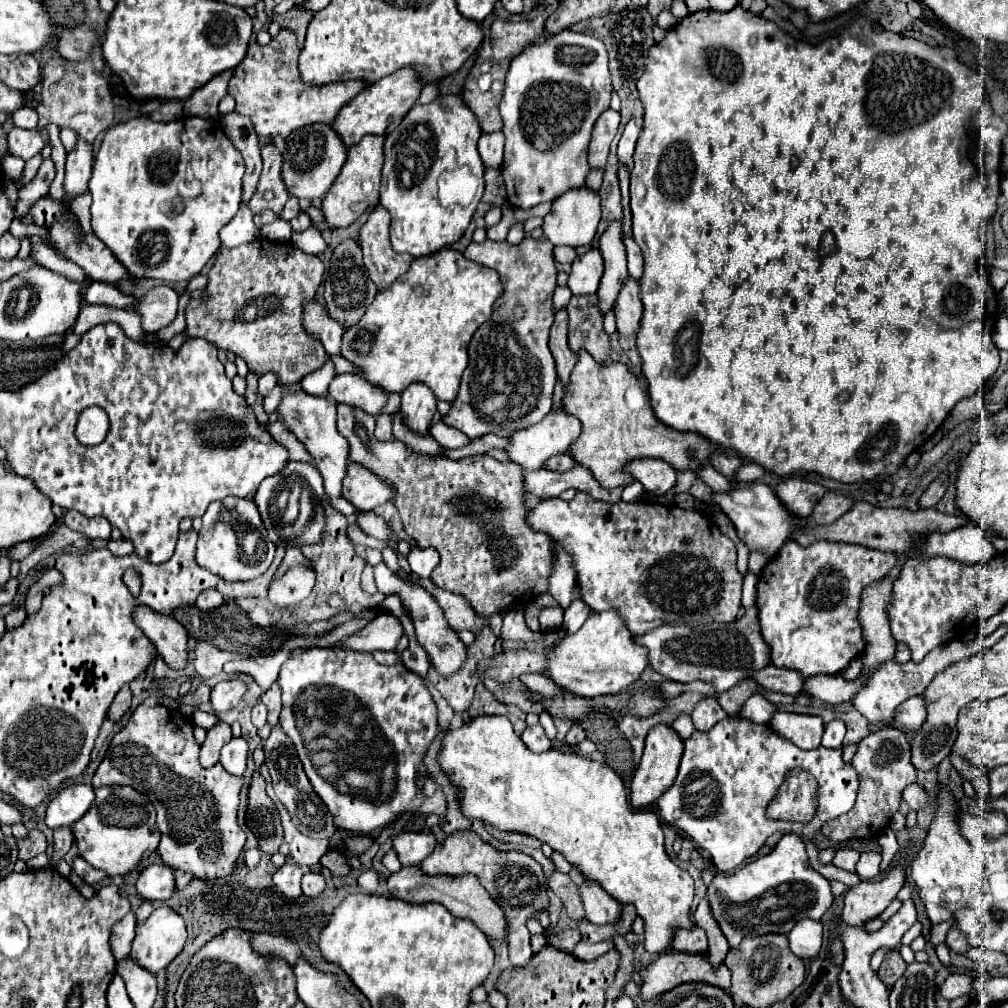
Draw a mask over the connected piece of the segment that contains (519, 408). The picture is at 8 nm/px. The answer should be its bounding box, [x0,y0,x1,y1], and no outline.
[442,238,556,440]

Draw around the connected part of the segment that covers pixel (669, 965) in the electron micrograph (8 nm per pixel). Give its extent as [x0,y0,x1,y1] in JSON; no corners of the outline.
[640,952,730,1000]

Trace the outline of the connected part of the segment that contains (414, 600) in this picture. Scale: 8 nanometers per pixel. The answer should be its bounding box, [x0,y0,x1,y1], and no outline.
[374,564,466,676]

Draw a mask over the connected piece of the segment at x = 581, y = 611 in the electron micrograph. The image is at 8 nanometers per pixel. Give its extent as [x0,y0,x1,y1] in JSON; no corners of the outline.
[564,600,590,632]

